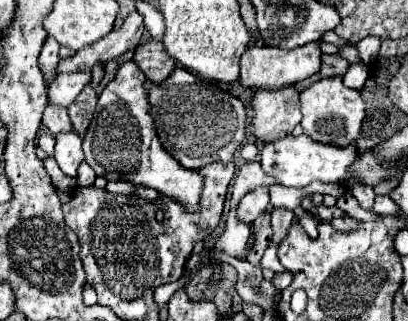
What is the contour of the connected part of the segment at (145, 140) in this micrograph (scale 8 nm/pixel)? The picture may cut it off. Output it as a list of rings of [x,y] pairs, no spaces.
[[[127,61],[117,69],[115,79],[105,85],[99,95],[95,117],[83,137],[85,161],[99,177],[153,187],[159,193],[173,197],[187,211],[197,211],[203,177],[193,169],[183,169],[161,147],[161,141],[153,127],[153,117],[149,113],[147,91],[143,87],[145,79],[147,77],[141,67],[137,67],[135,61]]]

